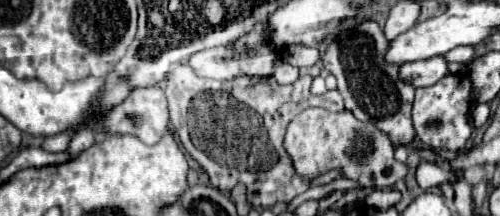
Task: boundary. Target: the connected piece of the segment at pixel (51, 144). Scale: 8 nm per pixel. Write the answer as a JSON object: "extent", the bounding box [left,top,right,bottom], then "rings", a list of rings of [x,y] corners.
{"extent":[43,133,75,153],"rings":[[[57,133],[57,135],[51,135],[51,137],[45,137],[43,139],[43,149],[45,151],[51,151],[51,153],[59,153],[59,151],[65,151],[69,147],[69,141],[73,139],[75,133]]]}

